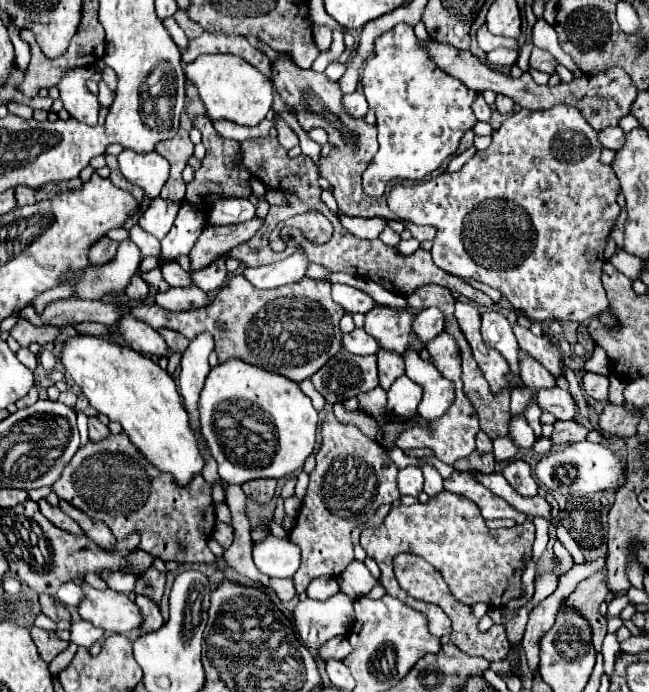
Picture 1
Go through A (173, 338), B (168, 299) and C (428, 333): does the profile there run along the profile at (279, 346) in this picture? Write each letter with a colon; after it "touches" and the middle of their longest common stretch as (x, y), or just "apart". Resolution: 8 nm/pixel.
A: touches (174, 331)
B: touches (180, 311)
C: apart

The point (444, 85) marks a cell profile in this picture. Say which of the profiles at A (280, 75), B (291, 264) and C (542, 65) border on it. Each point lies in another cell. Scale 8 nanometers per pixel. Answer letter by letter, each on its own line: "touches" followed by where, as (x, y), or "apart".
A: touches (362, 187)
B: apart
C: apart

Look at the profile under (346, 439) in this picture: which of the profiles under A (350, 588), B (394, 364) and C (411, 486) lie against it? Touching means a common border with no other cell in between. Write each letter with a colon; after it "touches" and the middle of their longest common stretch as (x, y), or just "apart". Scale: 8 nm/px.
A: touches (346, 568)
B: apart
C: touches (396, 483)

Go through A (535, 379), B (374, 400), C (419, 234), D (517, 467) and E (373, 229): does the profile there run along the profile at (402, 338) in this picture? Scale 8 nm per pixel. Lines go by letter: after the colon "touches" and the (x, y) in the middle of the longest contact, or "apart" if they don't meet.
A: apart
B: apart
C: apart
D: apart
E: apart

